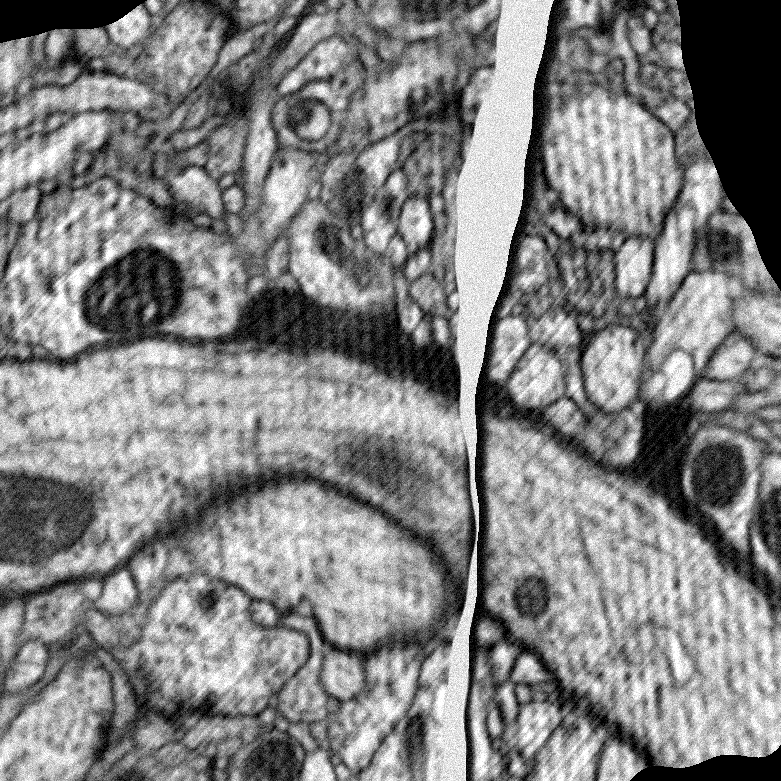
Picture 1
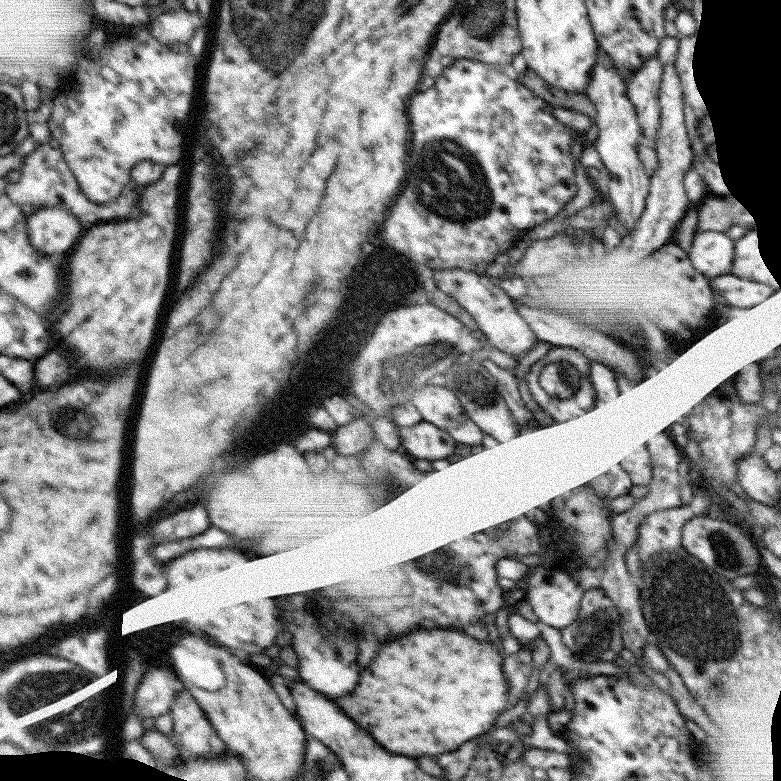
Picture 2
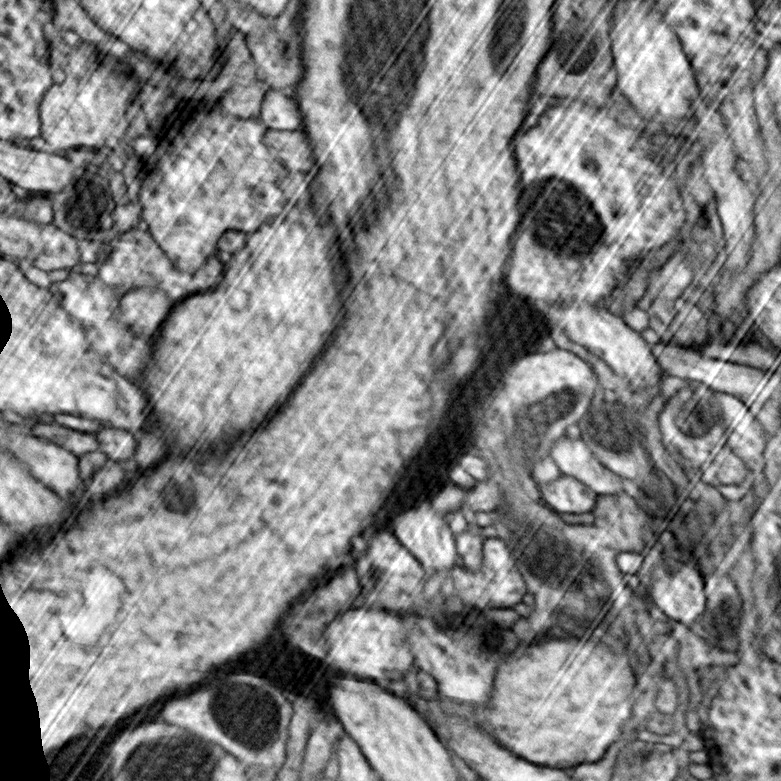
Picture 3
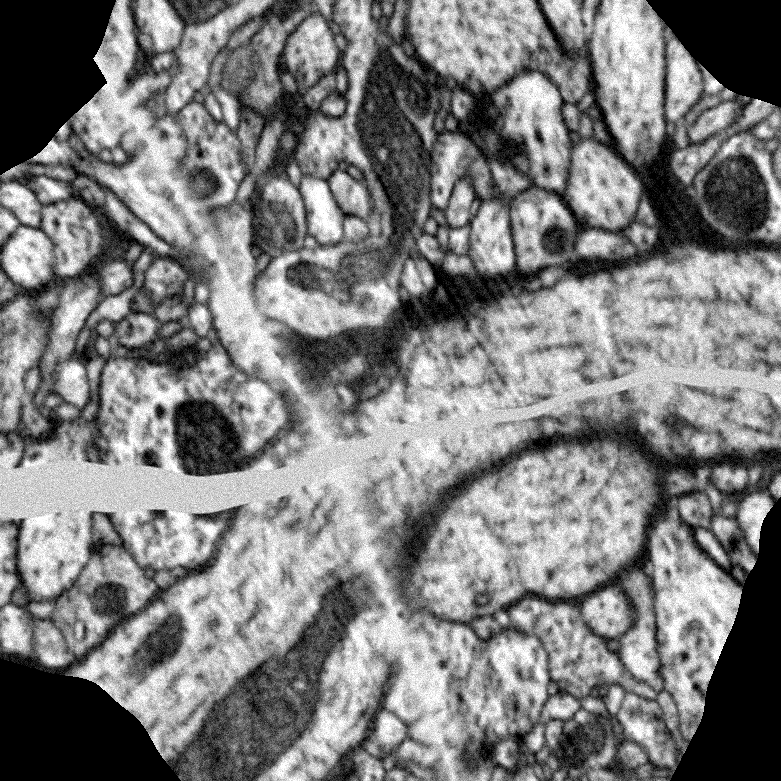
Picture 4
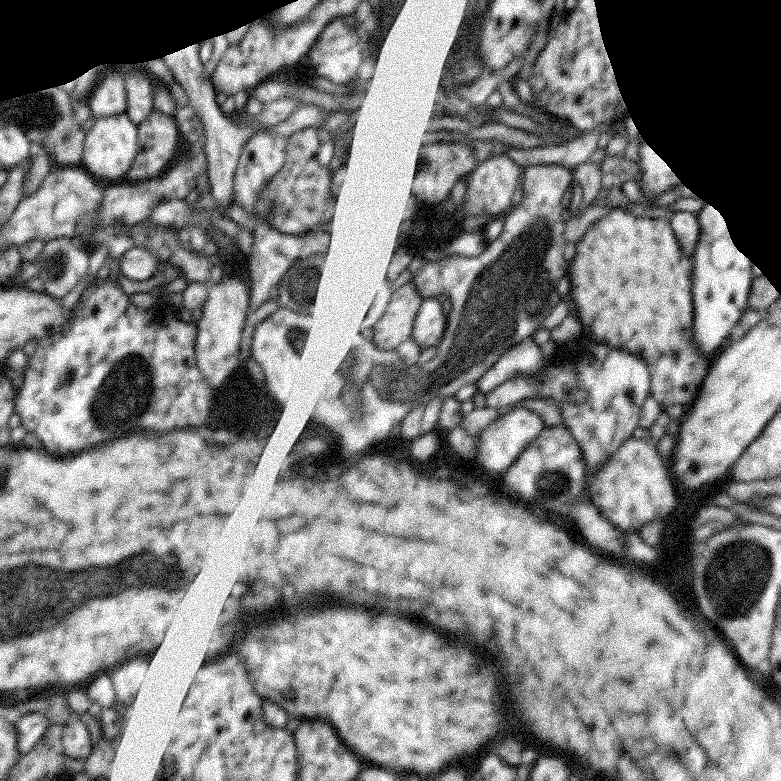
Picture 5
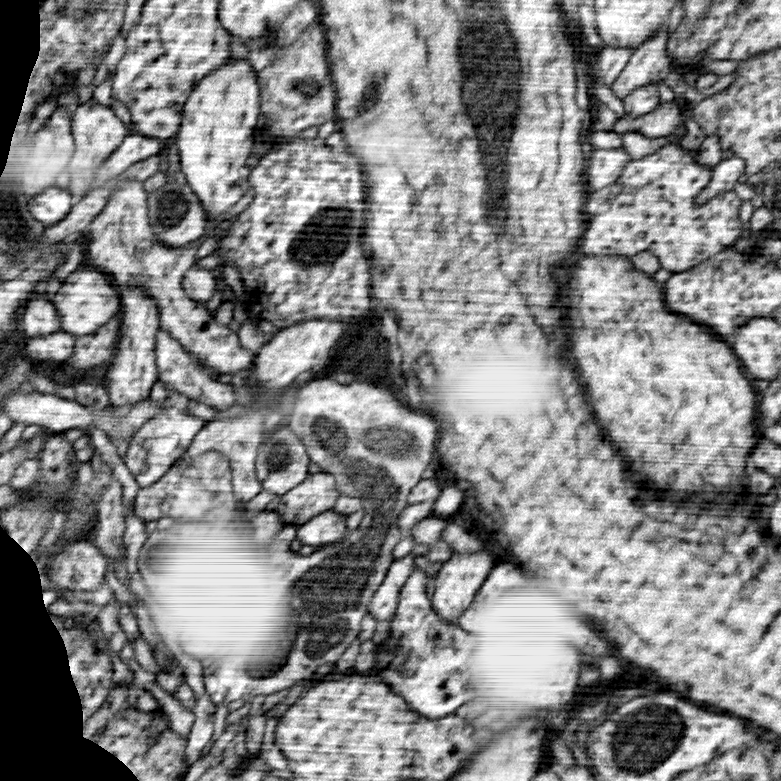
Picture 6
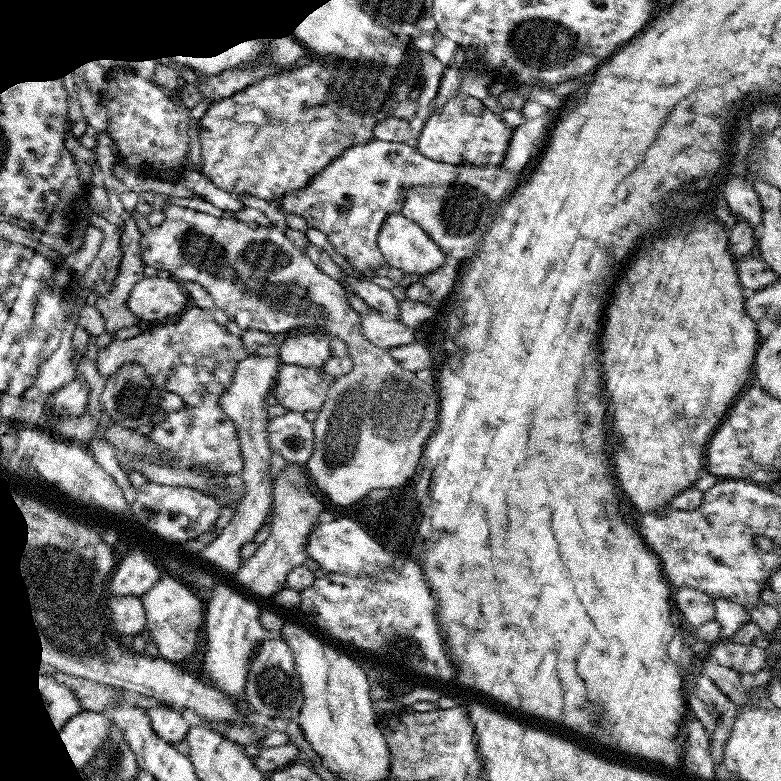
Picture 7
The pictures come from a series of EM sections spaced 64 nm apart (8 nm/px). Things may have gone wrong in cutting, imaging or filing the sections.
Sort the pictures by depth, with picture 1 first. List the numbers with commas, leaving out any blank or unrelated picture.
1, 2, 3, 4, 5, 6, 7

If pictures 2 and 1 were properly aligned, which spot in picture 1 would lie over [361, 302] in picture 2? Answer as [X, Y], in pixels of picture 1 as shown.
[313, 330]

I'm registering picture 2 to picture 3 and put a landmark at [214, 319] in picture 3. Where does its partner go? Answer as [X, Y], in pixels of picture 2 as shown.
[123, 251]

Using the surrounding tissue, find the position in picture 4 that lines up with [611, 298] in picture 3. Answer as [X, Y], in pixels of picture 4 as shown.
[211, 347]

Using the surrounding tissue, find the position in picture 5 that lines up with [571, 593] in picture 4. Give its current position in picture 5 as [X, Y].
[357, 750]

